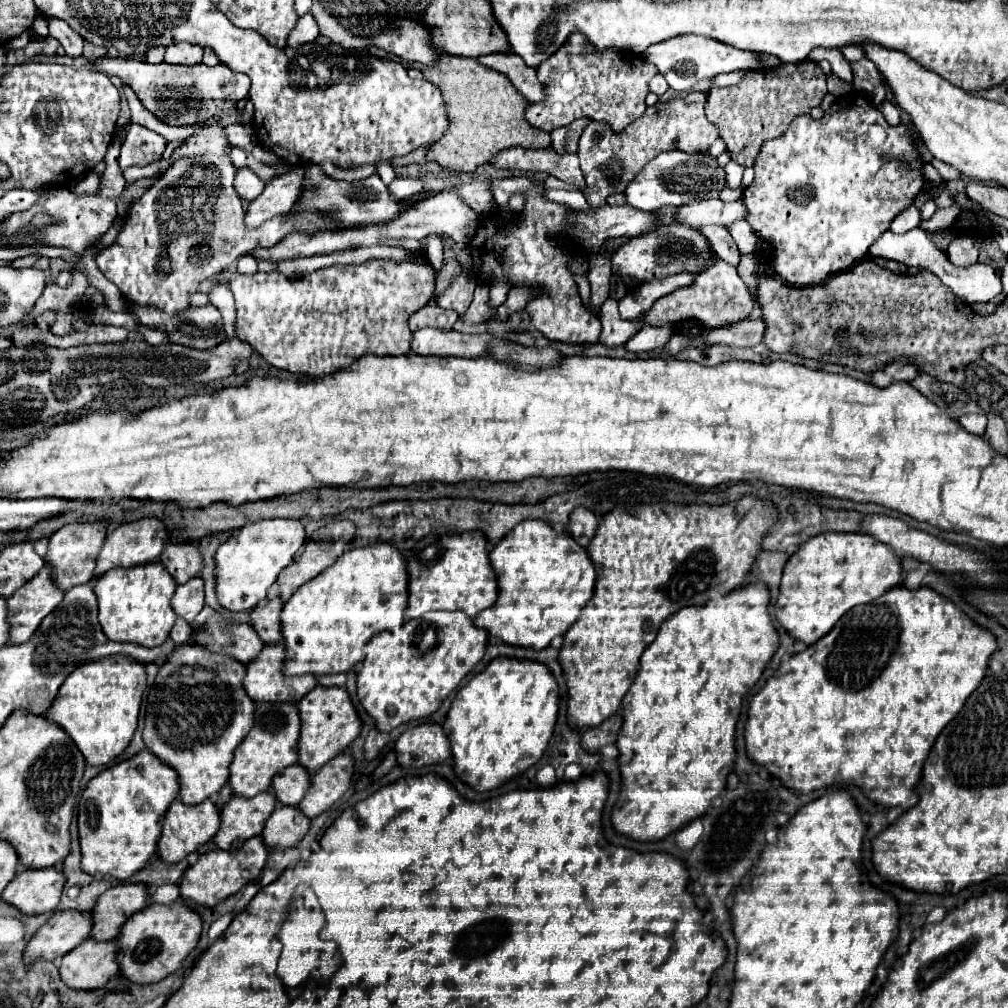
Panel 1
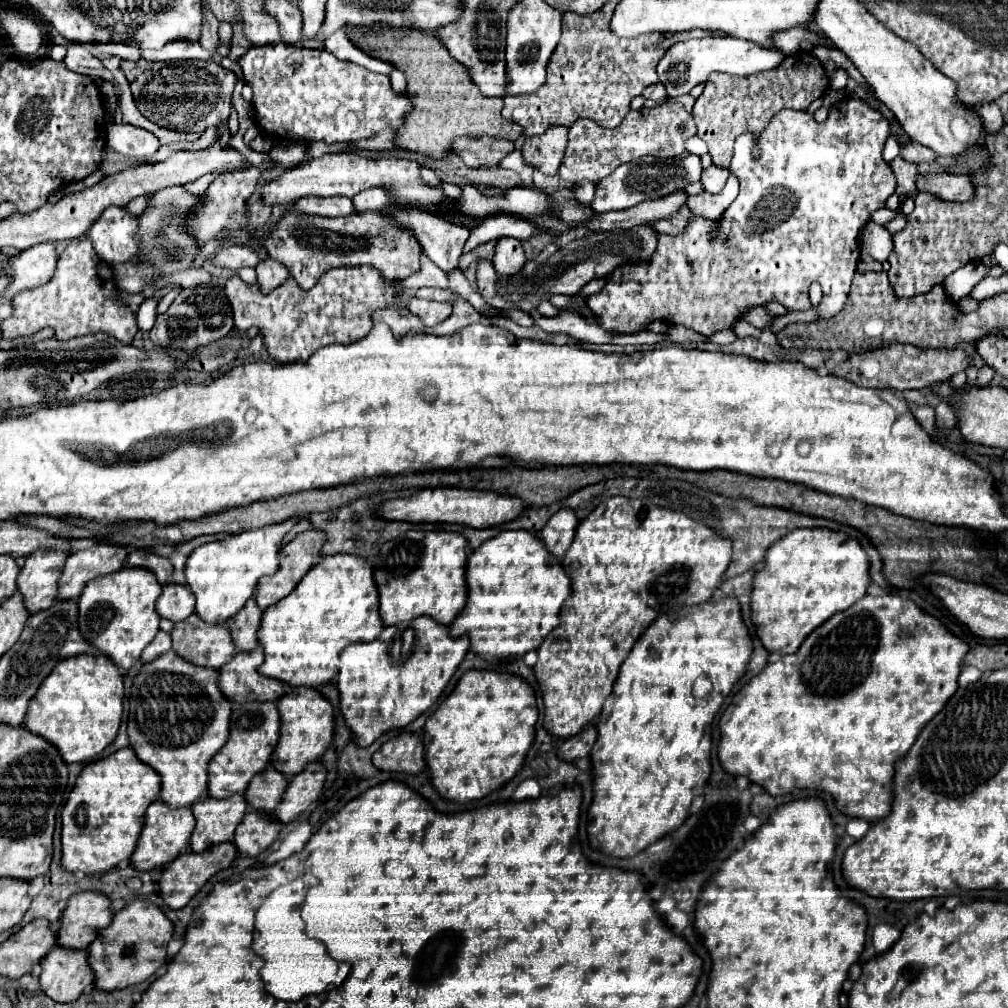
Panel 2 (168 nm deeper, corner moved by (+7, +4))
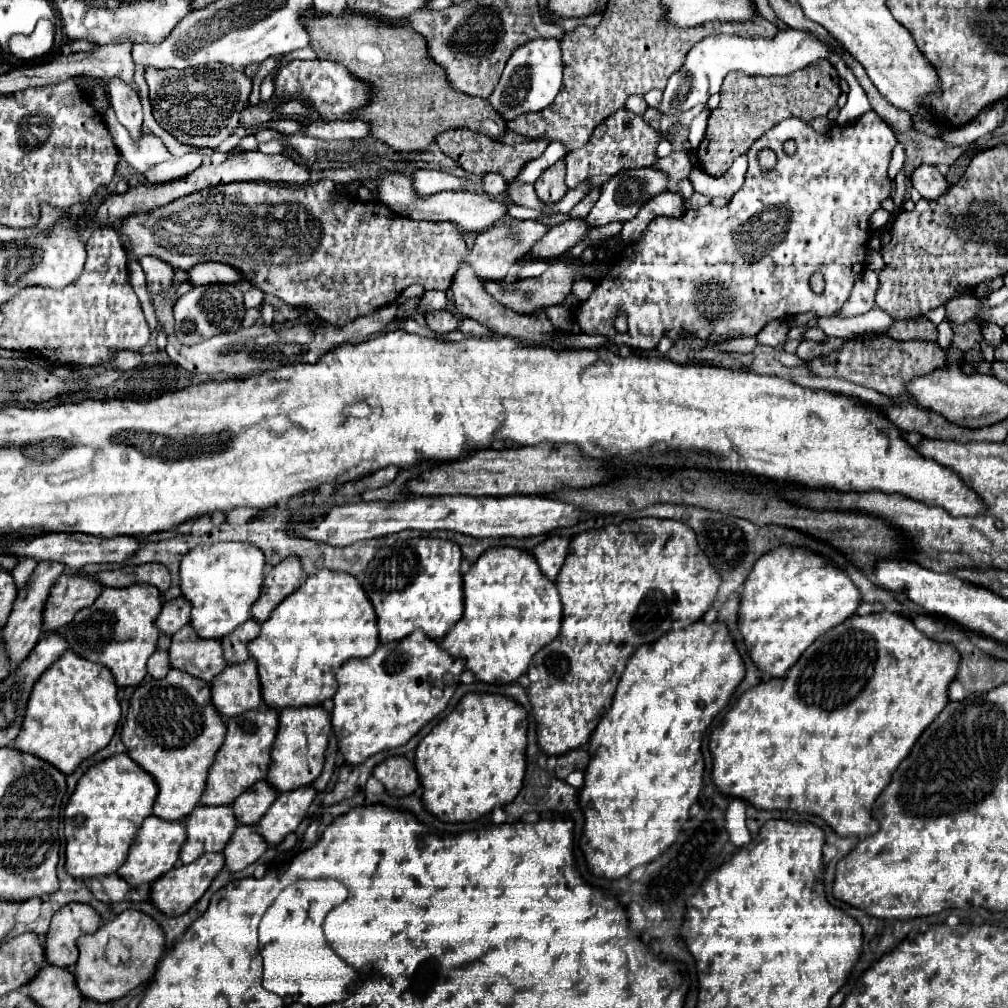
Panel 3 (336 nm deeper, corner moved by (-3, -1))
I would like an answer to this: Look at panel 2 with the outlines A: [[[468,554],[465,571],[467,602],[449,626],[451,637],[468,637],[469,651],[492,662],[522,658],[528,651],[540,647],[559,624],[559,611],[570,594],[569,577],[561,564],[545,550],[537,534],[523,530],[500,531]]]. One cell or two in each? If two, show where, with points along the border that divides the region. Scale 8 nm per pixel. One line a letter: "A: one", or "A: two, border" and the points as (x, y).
A: one

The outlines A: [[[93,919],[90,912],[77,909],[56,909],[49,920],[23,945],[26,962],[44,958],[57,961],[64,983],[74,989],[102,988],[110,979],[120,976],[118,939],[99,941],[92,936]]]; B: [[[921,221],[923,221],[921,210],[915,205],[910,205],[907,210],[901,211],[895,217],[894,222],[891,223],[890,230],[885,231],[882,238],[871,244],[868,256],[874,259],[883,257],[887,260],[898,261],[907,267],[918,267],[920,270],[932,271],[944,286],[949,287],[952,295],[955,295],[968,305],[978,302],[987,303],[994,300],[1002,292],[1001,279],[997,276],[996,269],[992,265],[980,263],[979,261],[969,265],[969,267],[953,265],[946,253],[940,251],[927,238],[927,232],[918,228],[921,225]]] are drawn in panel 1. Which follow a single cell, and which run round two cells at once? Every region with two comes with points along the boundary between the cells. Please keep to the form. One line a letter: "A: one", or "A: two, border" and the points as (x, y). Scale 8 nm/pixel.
A: two, border (92, 936), (89, 936), (56, 960)
B: two, border (918, 228), (911, 228), (901, 234), (889, 230)

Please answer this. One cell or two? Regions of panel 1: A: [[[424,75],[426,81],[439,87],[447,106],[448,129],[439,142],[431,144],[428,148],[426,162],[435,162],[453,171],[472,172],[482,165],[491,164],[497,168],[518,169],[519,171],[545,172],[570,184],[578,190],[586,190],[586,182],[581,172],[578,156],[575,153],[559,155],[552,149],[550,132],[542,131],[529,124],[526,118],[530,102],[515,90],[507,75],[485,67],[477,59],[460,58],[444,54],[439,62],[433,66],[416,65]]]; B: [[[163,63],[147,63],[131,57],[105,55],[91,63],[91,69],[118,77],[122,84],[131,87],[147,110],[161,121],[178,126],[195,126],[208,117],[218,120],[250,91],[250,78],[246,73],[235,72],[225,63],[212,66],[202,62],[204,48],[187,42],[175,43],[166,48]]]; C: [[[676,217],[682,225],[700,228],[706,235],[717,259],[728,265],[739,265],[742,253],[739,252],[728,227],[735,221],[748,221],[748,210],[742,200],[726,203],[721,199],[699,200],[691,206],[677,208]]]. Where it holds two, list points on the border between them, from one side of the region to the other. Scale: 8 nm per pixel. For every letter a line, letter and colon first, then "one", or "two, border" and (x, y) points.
A: two, border (551, 147), (523, 148), (521, 146), (510, 146), (503, 149), (490, 163)
B: two, border (164, 62), (185, 64), (202, 62)
C: two, border (727, 227), (720, 224), (710, 224), (703, 225), (700, 228)

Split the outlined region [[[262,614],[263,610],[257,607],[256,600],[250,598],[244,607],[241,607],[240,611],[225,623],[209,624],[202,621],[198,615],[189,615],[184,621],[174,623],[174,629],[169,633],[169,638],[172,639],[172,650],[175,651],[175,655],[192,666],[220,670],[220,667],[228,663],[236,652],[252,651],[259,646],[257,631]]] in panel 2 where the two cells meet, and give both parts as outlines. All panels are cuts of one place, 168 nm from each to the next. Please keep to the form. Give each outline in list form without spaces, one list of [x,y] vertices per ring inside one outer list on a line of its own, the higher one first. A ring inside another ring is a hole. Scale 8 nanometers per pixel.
[[[250,598],[236,615],[225,621],[225,626],[237,652],[252,651],[259,646],[257,631],[260,627],[262,614],[263,610],[257,607],[256,600]]]
[[[195,614],[174,623],[169,638],[184,662],[211,670],[220,670],[237,652],[225,623],[205,623]]]

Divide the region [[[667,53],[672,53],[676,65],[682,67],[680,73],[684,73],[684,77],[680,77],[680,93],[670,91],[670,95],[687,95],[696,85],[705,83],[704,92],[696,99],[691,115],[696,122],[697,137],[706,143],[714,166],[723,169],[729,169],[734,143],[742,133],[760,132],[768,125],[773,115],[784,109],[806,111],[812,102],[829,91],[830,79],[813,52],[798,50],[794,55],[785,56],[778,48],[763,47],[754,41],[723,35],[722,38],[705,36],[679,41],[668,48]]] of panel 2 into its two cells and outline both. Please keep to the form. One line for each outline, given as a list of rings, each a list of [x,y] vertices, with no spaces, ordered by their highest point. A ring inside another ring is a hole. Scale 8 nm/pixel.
[[[723,35],[722,38],[705,36],[701,38],[692,38],[679,41],[672,47],[668,48],[667,53],[672,53],[672,59],[676,61],[680,69],[680,73],[684,73],[684,77],[680,77],[680,93],[678,91],[670,91],[670,95],[687,95],[691,89],[702,83],[707,83],[709,75],[715,72],[729,73],[729,75],[737,75],[740,77],[752,76],[755,74],[763,74],[763,71],[775,70],[783,63],[785,55],[778,48],[768,48],[736,37]]]
[[[804,50],[785,56],[779,67],[763,71],[763,74],[740,77],[729,73],[712,73],[704,85],[704,92],[691,109],[697,137],[706,143],[714,166],[729,169],[738,136],[747,131],[760,132],[773,115],[784,109],[806,111],[812,102],[829,91],[829,84],[830,79],[818,57]]]

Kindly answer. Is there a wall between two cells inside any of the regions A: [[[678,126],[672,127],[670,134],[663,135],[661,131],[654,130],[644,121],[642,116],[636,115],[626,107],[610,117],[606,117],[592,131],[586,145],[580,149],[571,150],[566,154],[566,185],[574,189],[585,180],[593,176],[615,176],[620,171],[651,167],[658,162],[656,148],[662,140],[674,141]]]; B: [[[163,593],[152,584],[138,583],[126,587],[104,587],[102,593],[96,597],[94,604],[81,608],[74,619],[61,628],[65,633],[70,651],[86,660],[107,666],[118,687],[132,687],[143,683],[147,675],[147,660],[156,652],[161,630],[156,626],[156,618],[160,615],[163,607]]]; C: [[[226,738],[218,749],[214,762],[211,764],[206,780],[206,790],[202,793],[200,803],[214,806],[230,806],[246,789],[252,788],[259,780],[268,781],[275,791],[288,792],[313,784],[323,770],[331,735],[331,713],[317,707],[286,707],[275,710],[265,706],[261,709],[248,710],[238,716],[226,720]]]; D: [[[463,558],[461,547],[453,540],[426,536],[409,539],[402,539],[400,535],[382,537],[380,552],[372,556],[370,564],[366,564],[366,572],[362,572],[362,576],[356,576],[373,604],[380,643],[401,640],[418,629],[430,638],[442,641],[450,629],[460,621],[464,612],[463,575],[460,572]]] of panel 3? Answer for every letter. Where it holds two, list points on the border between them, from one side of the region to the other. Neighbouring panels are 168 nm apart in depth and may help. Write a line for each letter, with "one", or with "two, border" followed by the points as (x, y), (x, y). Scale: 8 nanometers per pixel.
A: one
B: one
C: two, border (279, 710), (277, 731), (270, 746), (270, 763), (266, 769), (266, 778)
D: one

